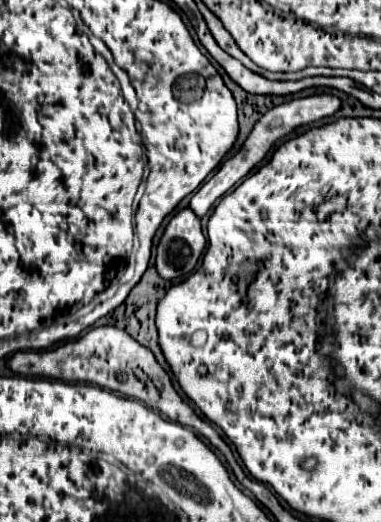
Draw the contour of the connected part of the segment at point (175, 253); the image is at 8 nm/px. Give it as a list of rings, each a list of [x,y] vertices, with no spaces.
[[[182,208],[160,238],[156,254],[158,274],[164,280],[184,280],[198,264],[204,248],[206,238],[202,234],[200,218],[190,208]]]

